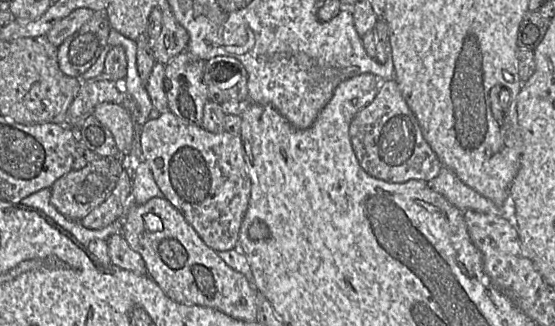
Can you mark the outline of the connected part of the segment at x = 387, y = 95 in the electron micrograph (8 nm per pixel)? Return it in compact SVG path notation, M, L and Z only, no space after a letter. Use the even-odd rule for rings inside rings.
M395 80L380 83L374 100L361 109L352 119L349 136L354 153L364 171L385 182L405 183L409 180L421 180L428 183L439 175L443 167L424 139L418 121L409 109Z

